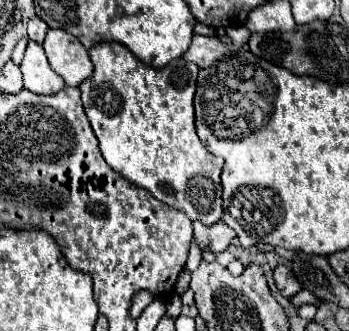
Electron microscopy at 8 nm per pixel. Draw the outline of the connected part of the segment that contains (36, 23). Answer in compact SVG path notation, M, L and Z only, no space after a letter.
M32 17L32 19L28 21L28 37L30 37L32 41L42 43L46 31L48 31L48 25L46 25L40 17Z

